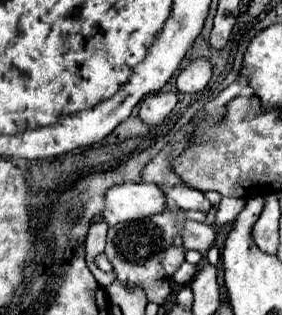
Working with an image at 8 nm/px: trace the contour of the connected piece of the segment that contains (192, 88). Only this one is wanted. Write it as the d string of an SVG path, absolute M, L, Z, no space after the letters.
M196 59L192 61L176 79L178 91L184 93L196 93L202 91L212 77L212 65L206 59Z

